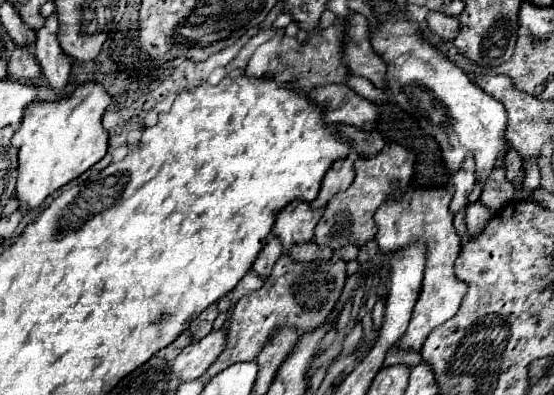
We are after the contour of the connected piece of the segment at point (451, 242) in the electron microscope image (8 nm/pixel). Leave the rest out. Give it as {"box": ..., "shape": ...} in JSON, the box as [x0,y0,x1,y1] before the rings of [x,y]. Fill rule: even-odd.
{"box":[375,183,467,351],"shape":[[[409,183],[401,197],[385,199],[375,213],[375,225],[379,229],[375,239],[381,251],[397,251],[411,245],[413,241],[425,241],[427,245],[423,289],[417,299],[417,305],[413,307],[409,327],[405,335],[399,339],[401,349],[419,351],[431,329],[439,327],[457,313],[461,299],[467,293],[467,285],[461,283],[453,273],[453,263],[461,251],[461,237],[453,227],[453,215],[449,211],[451,191],[453,189],[427,189]]]}

